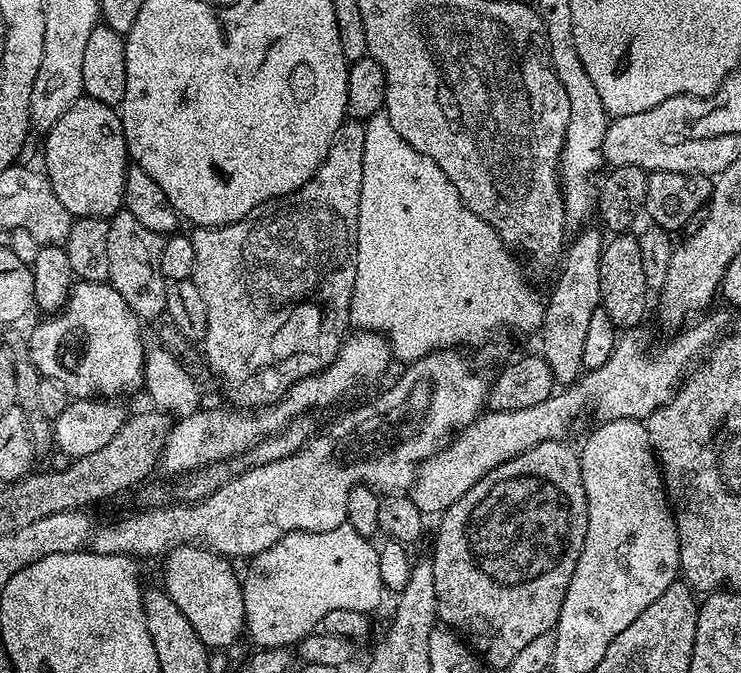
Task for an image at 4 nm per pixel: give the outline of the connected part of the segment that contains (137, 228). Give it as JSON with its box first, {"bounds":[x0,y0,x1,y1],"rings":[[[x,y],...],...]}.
{"bounds":[106,210,169,322],"rings":[[[126,210],[116,212],[108,220],[110,235],[106,237],[108,256],[110,257],[110,274],[108,280],[112,288],[126,298],[126,306],[142,322],[148,322],[155,316],[163,317],[166,312],[166,294],[169,281],[162,274],[160,259],[164,249],[165,237],[154,230],[146,230],[134,214]]]}

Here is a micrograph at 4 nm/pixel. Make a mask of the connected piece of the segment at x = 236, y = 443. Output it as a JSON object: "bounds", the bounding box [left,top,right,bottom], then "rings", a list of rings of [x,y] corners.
{"bounds":[161,330,394,476],"rings":[[[356,330],[345,339],[340,346],[340,353],[334,357],[331,364],[327,364],[320,372],[315,372],[313,376],[307,376],[299,380],[280,400],[273,404],[268,404],[264,408],[253,410],[239,410],[236,408],[199,408],[192,415],[179,417],[172,425],[167,442],[162,450],[161,467],[170,473],[170,476],[182,475],[192,469],[202,468],[215,461],[233,459],[237,456],[243,456],[248,450],[273,434],[281,431],[288,424],[291,424],[297,418],[303,417],[311,408],[324,408],[330,404],[336,403],[342,399],[347,392],[352,391],[360,382],[366,380],[376,380],[388,368],[388,363],[393,363],[394,357],[392,347],[389,344],[387,336],[381,336],[379,332],[365,332]]]}

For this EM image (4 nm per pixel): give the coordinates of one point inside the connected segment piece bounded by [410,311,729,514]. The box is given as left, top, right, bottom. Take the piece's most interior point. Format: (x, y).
(635, 382)

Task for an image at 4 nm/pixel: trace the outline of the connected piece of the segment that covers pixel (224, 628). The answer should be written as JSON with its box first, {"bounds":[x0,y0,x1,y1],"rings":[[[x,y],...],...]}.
{"bounds":[162,543,246,650],"rings":[[[197,543],[195,544],[178,544],[174,548],[169,548],[166,555],[163,557],[164,563],[164,581],[162,587],[167,592],[168,597],[174,602],[174,606],[178,606],[178,610],[182,610],[182,614],[186,614],[186,622],[190,622],[190,626],[194,626],[194,634],[198,634],[198,638],[204,643],[204,647],[209,650],[228,650],[231,649],[231,644],[239,638],[240,635],[245,635],[246,623],[244,621],[244,589],[242,587],[241,577],[236,577],[236,572],[232,569],[233,561],[226,556],[220,556],[217,552],[211,551]]]}

